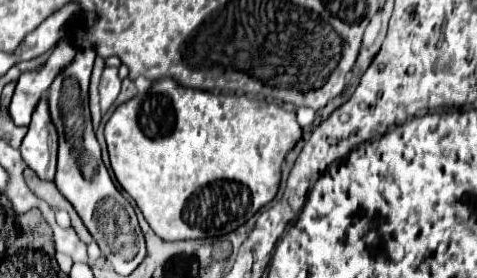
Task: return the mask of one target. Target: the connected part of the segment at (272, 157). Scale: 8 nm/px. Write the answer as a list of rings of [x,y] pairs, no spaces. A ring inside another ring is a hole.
[[[165,77],[159,79],[151,85],[151,89],[143,95],[135,95],[133,99],[121,103],[113,115],[109,117],[105,125],[105,141],[107,141],[107,151],[111,159],[111,169],[115,173],[115,179],[119,185],[131,195],[131,199],[137,203],[141,213],[145,215],[147,223],[151,229],[165,241],[181,241],[181,239],[201,239],[201,237],[215,237],[215,235],[225,235],[239,225],[243,225],[247,219],[251,219],[263,205],[267,205],[279,189],[279,179],[281,179],[281,163],[285,155],[295,147],[295,143],[301,139],[301,127],[295,121],[293,111],[285,111],[283,107],[277,107],[275,103],[261,103],[261,101],[251,101],[245,95],[215,95],[211,91],[197,91],[197,89],[187,89],[181,87],[177,81]]]

